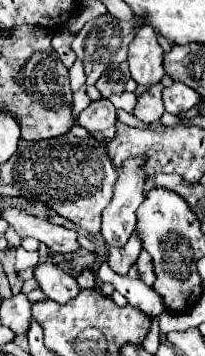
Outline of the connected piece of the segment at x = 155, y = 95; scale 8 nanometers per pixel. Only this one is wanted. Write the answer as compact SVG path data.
M157 83L151 87L151 91L145 91L143 95L137 97L137 105L133 109L133 115L141 119L143 123L153 123L161 119L163 115L163 99L161 99L163 85Z

